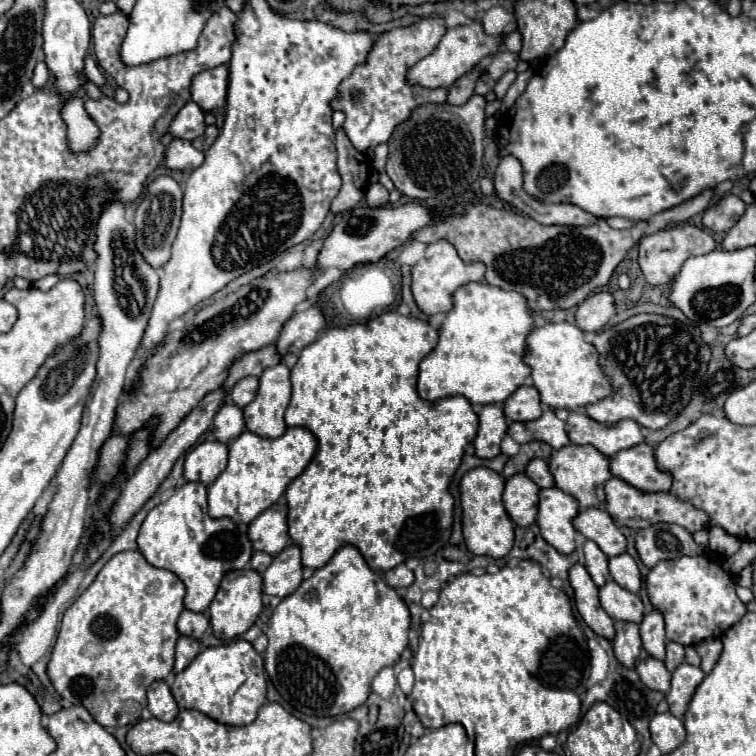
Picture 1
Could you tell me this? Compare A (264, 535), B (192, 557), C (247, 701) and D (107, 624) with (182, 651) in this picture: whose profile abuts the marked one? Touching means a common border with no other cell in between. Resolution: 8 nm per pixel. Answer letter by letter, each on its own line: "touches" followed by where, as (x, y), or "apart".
A: apart
B: apart
C: touches (189, 662)
D: touches (174, 654)

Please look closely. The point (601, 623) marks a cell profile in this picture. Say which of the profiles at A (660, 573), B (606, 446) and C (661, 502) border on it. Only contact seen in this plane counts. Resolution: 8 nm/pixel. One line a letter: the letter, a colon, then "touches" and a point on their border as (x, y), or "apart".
A: apart
B: apart
C: apart

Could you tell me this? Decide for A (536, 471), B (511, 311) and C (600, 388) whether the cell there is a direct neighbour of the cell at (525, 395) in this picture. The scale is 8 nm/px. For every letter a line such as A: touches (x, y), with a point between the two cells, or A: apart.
A: apart
B: touches (513, 392)
C: touches (537, 391)

